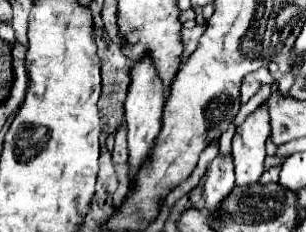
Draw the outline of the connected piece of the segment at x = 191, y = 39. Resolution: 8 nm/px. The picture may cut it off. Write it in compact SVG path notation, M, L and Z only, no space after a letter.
M195 26L195 28L191 28L191 30L187 30L187 28L181 30L181 38L183 38L183 54L181 54L181 62L183 62L185 58L189 58L189 54L197 48L197 42L199 42L203 30L205 30L205 26Z

